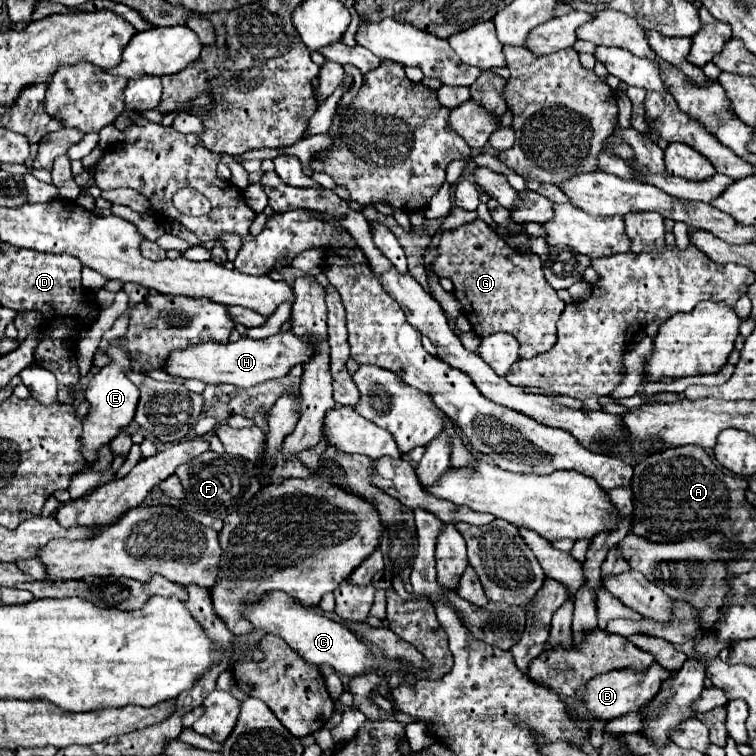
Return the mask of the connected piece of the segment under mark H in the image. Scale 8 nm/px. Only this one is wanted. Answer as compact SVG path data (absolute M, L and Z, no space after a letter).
M292 330L278 332L264 340L240 338L238 342L226 342L226 344L204 342L204 344L196 344L192 348L172 352L172 356L168 356L168 360L164 364L164 370L170 376L196 378L196 380L202 380L204 384L214 384L214 386L234 384L240 388L250 388L250 386L262 384L266 380L276 380L276 378L286 376L292 366L304 364L306 360L310 360L314 348L316 348L314 340L298 338L298 336L294 336Z

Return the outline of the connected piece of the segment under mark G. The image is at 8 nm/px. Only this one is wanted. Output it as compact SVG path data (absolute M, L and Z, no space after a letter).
M480 218L456 230L444 230L438 252L440 256L432 266L434 274L452 280L454 296L478 336L496 332L512 334L520 342L520 358L548 352L556 344L556 322L566 304L544 280L542 264L536 254L510 248Z

